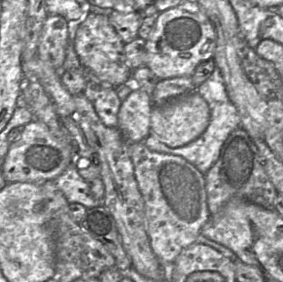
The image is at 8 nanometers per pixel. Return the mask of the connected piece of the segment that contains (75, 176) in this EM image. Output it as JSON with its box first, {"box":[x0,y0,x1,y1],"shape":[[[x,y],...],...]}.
{"box":[53,165,104,209],"shape":[[[69,165],[53,181],[63,192],[69,204],[80,203],[88,209],[104,205],[104,198],[102,201],[94,198],[90,190],[90,183],[72,165]]]}

